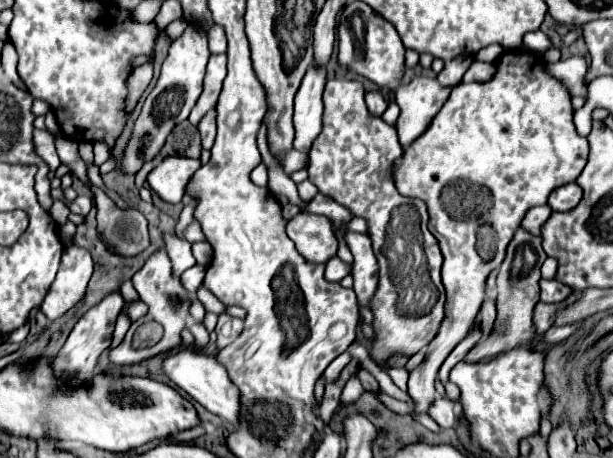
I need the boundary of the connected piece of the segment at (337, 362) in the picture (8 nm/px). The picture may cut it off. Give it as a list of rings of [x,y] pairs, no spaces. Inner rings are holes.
[[[346,351],[346,353],[342,353],[342,355],[338,355],[328,367],[326,367],[326,371],[324,371],[324,377],[326,377],[326,381],[334,381],[336,377],[338,377],[338,373],[350,363],[350,359],[352,359],[352,355],[350,355],[350,351]]]

